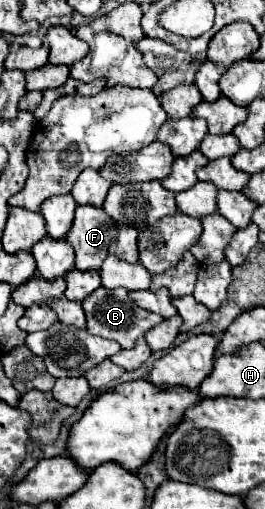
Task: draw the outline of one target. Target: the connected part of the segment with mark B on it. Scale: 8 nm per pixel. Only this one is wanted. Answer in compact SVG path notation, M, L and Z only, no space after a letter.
M99 287L95 293L91 293L89 297L83 299L83 311L87 315L87 331L91 335L99 335L99 337L105 337L105 339L113 339L117 341L123 349L131 349L137 341L137 337L145 335L151 327L155 327L157 323L163 321L161 315L155 315L151 311L145 311L141 307L137 307L129 295L129 291L125 289L115 289L115 291L109 291L109 289L103 289Z

